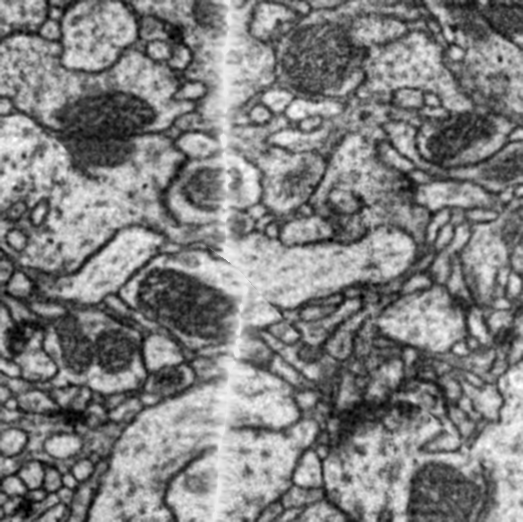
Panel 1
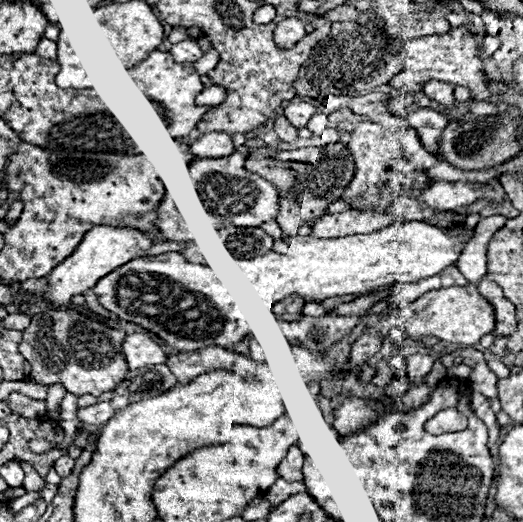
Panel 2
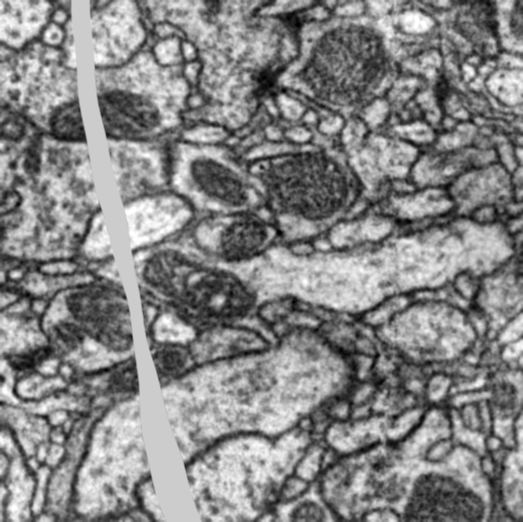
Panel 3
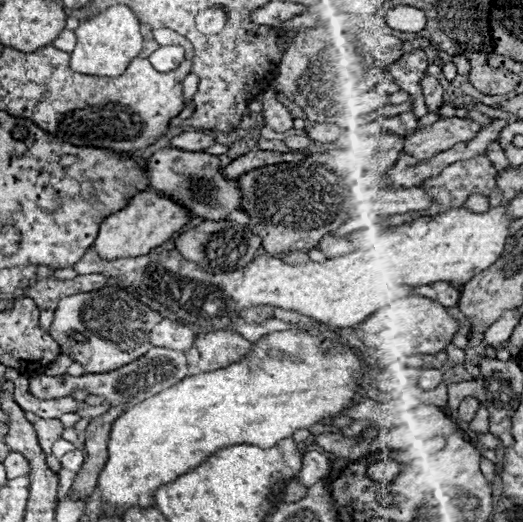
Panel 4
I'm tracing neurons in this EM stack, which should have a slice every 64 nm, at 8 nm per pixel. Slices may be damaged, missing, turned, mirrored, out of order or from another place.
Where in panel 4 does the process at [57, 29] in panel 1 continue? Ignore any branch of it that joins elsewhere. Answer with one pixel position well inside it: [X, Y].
[67, 40]

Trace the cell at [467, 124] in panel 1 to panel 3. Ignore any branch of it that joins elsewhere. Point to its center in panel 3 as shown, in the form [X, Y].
[430, 170]

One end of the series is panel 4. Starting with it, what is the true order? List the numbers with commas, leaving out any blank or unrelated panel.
4, 3, 2, 1

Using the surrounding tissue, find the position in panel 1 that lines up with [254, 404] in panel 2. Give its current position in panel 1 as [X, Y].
[271, 411]

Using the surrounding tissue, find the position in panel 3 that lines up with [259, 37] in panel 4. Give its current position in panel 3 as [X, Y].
[260, 29]

